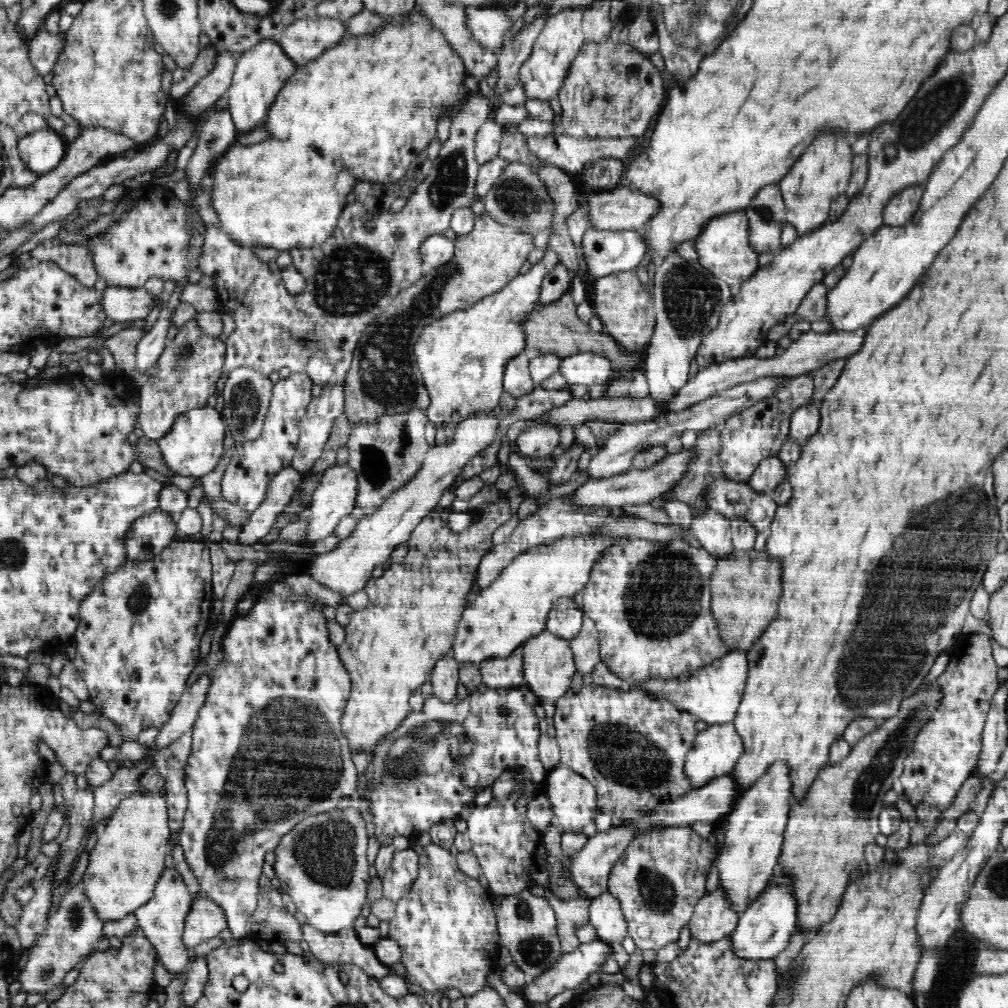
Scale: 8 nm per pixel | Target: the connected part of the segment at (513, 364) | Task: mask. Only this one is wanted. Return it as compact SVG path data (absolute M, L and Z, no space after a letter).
M525 353L512 357L504 370L503 390L517 399L530 394L537 386L530 377L529 360Z

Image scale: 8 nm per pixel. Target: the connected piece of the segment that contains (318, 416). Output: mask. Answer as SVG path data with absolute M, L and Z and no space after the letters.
M343 384L324 386L319 396L313 397L301 420L299 441L291 466L304 475L322 457L332 426L343 413L345 403Z

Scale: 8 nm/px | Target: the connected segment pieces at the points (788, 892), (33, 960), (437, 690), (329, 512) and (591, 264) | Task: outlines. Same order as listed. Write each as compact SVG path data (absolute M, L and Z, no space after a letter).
M776 872L769 884L756 896L752 904L739 915L739 921L734 930L734 949L738 955L752 959L776 957L788 946L790 937L798 928L796 901L793 895L793 882L787 874Z
M79 883L69 891L66 890L57 911L48 918L45 930L38 936L37 945L31 950L19 974L21 989L27 994L45 994L60 985L65 974L82 958L82 954L90 955L97 950L97 942L103 937L104 922L93 911L84 889Z
M448 651L446 657L442 658L431 672L429 681L434 689L434 697L442 701L456 699L459 682L459 665L454 661L454 651Z
M336 464L322 472L320 481L317 482L316 488L312 492L312 502L308 510L307 523L305 524L305 536L308 536L310 546L314 540L322 540L334 533L334 528L344 516L350 515L354 507L354 497L356 496L356 472L348 464Z
M588 229L582 240L588 278L595 280L613 272L631 271L644 260L645 244L635 231Z

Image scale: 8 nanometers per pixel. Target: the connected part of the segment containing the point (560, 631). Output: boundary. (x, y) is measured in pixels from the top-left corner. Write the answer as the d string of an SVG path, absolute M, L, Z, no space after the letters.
M560 599L548 613L545 628L564 640L572 640L581 630L583 616L573 599Z

